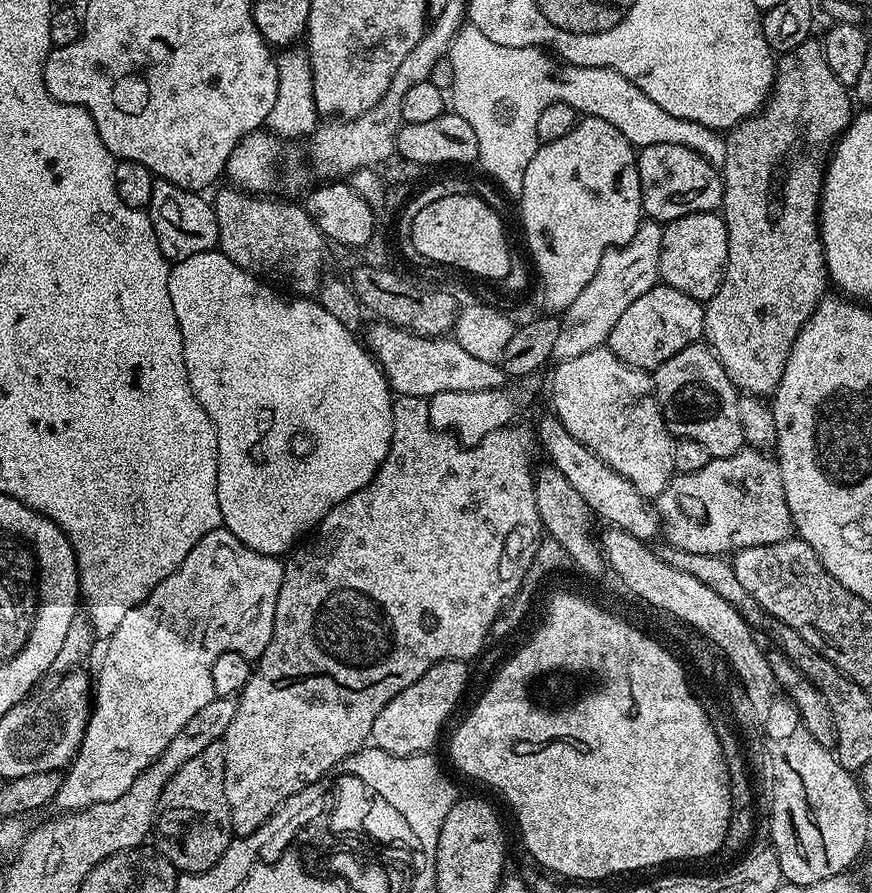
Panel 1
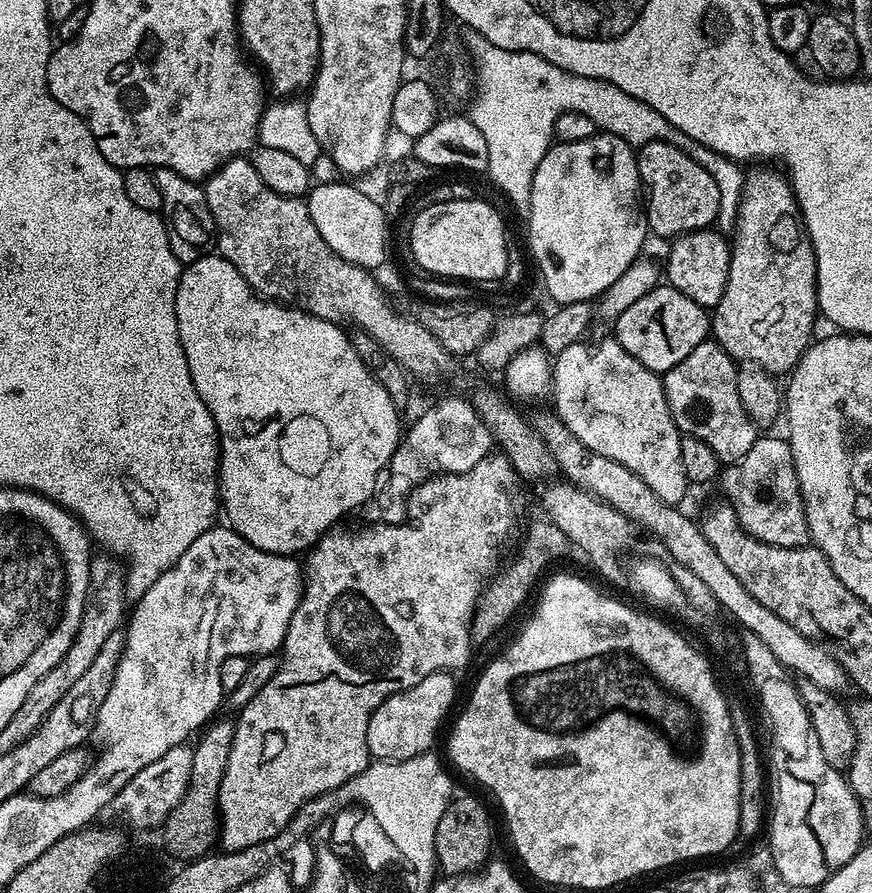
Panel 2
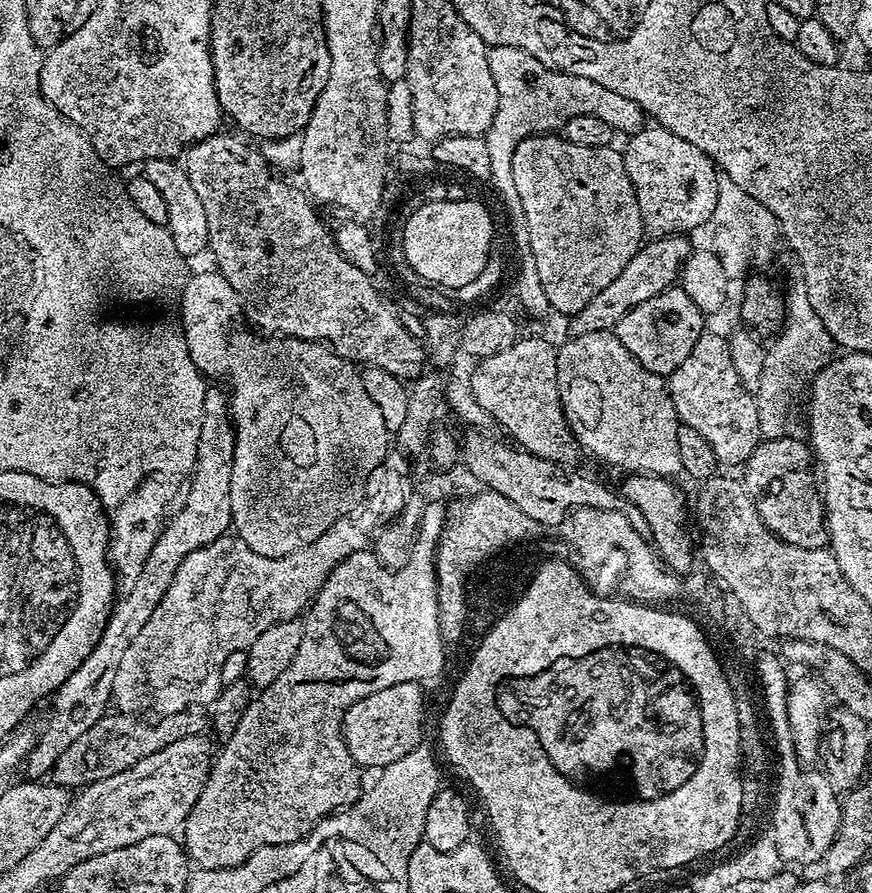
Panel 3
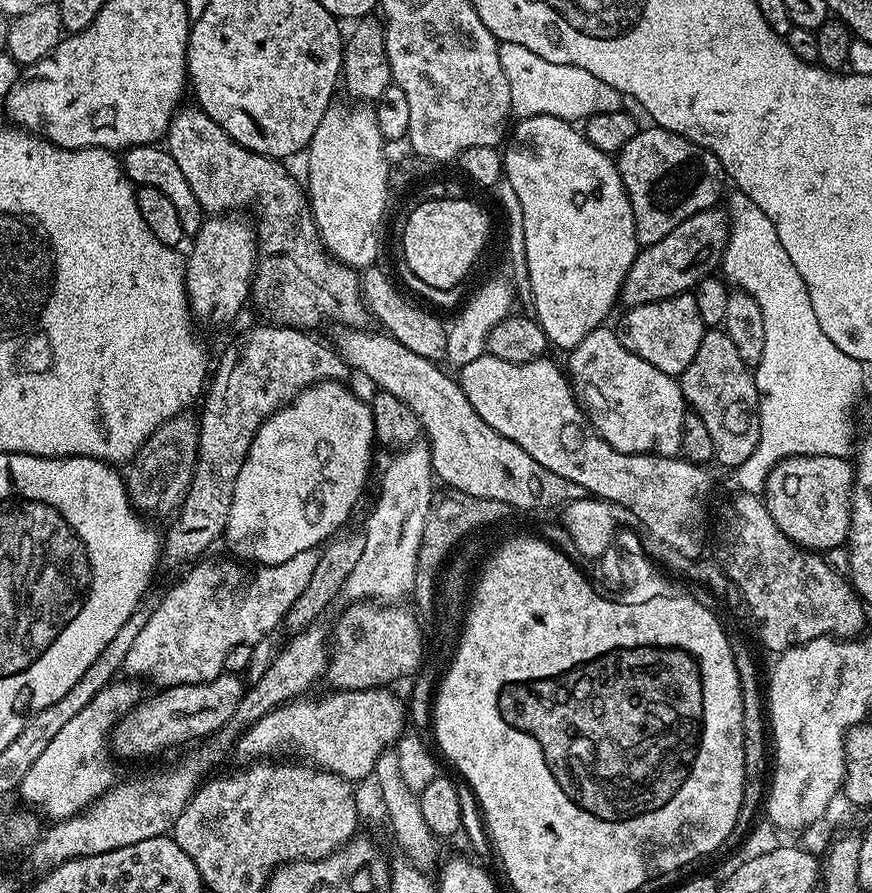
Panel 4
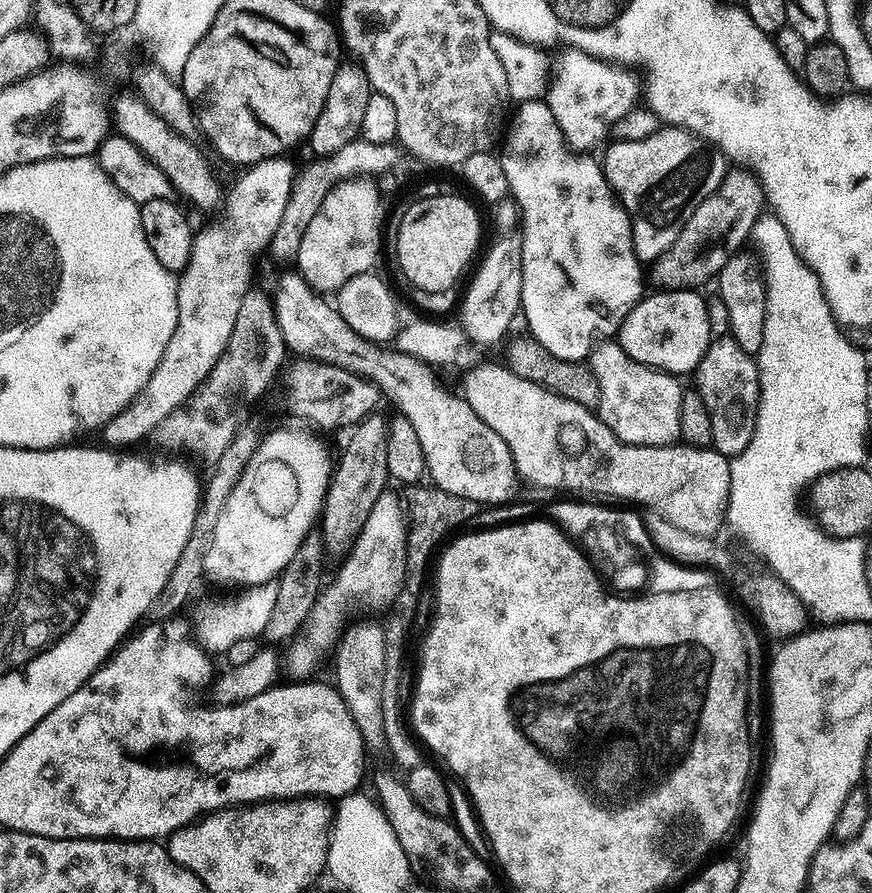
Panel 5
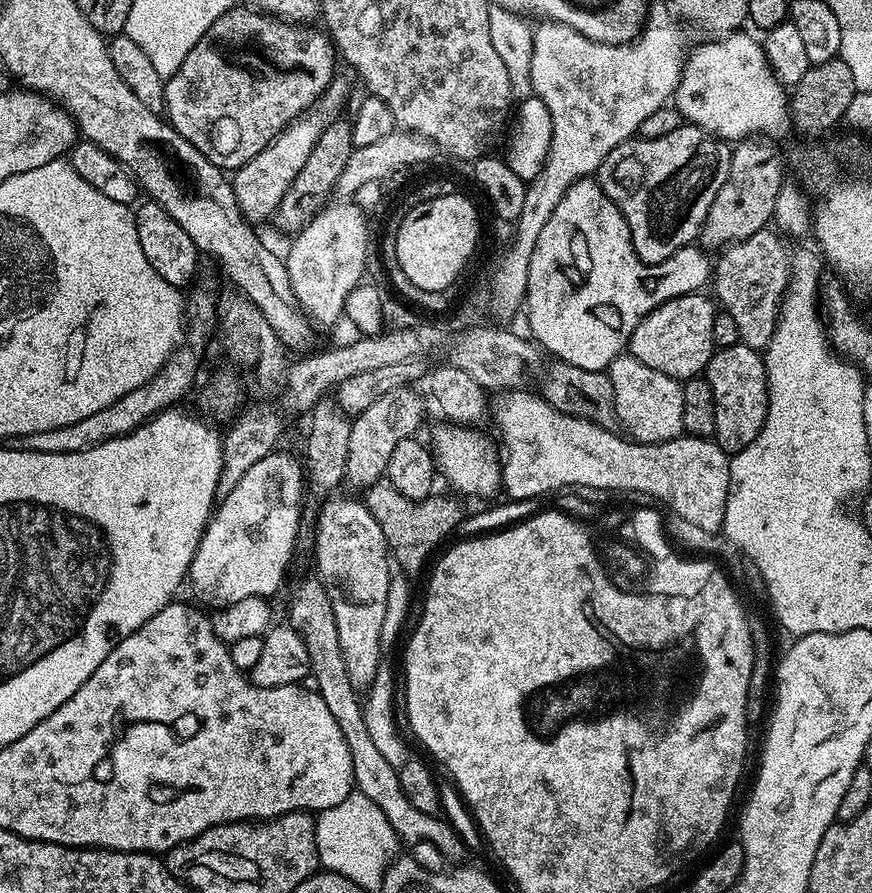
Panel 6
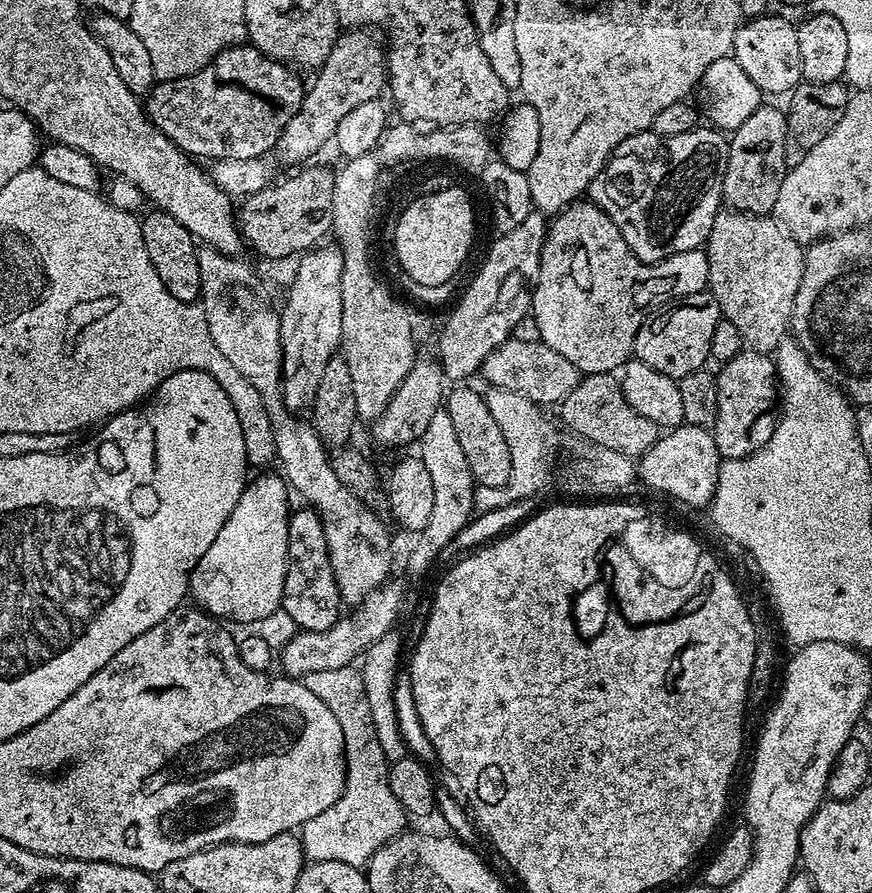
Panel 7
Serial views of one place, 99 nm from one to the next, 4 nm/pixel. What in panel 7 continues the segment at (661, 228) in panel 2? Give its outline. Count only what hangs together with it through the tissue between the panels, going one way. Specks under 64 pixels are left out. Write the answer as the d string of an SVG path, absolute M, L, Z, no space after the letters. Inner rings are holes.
M712 126L669 136L639 132L613 150L587 195L618 226L626 246L643 264L658 264L707 245L714 218L722 210L727 161L728 140Z

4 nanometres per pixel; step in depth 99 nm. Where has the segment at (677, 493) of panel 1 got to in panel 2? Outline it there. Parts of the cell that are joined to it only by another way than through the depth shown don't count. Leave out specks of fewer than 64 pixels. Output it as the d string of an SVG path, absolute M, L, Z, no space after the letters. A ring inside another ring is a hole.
M764 434L757 438L746 450L741 460L733 460L721 471L718 484L724 487L727 503L736 511L736 519L754 538L758 538L767 544L773 544L779 548L803 548L809 543L808 523L804 514L804 503L800 497L800 487L796 478L796 471L790 454L790 446L787 439Z

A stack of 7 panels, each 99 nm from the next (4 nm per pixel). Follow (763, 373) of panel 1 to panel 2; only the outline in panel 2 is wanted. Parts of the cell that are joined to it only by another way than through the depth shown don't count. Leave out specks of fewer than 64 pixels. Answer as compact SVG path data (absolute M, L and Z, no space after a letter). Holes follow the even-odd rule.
M756 166L745 175L736 223L730 232L732 257L726 278L726 290L710 312L710 336L744 366L755 366L773 374L791 373L808 347L812 336L812 323L818 320L816 306L816 259L808 233L800 219L796 195L792 193L787 175L783 171L771 172L771 167Z

